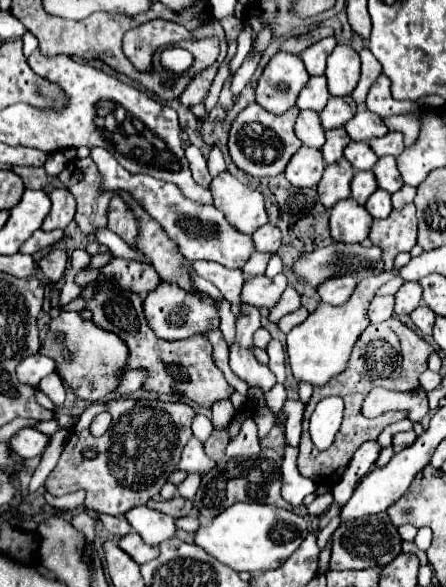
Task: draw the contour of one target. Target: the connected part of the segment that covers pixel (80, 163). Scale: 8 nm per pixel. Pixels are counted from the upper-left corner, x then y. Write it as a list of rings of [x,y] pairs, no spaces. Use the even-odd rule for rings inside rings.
[[[91,157],[69,161],[59,179],[77,199],[77,227],[85,235],[95,235],[99,229],[105,229],[109,202],[115,193],[99,193],[101,179]]]

